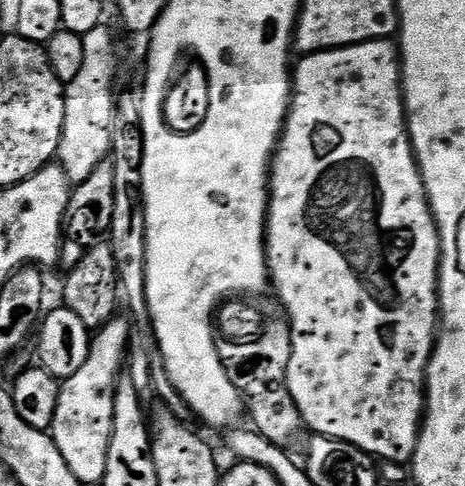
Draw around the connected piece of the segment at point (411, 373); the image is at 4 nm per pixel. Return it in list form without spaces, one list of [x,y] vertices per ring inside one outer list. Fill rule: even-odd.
[[[380,38],[334,50],[320,50],[314,54],[304,55],[300,61],[298,66],[296,63],[291,74],[293,97],[289,100],[289,114],[285,117],[285,128],[281,132],[281,140],[277,144],[269,172],[269,216],[265,224],[265,258],[269,261],[269,281],[272,289],[277,289],[277,298],[282,302],[280,305],[283,307],[285,317],[289,319],[289,331],[291,332],[291,364],[287,364],[285,383],[291,392],[291,400],[295,400],[295,408],[299,408],[302,423],[308,429],[310,426],[313,434],[322,434],[325,438],[334,438],[351,444],[377,460],[382,458],[385,462],[409,464],[413,461],[413,453],[421,435],[421,423],[425,416],[425,373],[429,367],[429,358],[433,355],[433,346],[437,343],[439,325],[437,279],[441,276],[441,237],[437,231],[437,222],[433,218],[433,209],[429,207],[429,197],[425,194],[421,169],[417,167],[417,157],[413,154],[413,141],[409,138],[409,123],[405,117],[405,95],[401,93],[401,52],[396,41]]]

